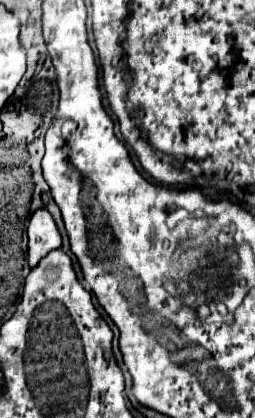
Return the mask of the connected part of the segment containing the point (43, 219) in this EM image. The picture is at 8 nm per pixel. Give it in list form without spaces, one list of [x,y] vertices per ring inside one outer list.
[[[39,209],[31,215],[29,219],[29,227],[27,227],[27,235],[29,235],[29,253],[27,253],[27,261],[29,267],[37,267],[39,261],[43,257],[47,257],[51,251],[61,247],[61,235],[59,229],[53,221],[53,217],[49,215],[49,211]]]

